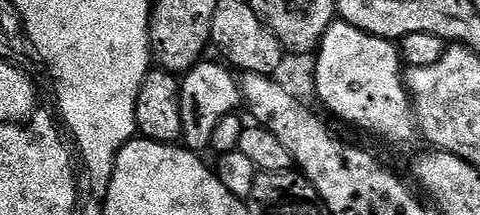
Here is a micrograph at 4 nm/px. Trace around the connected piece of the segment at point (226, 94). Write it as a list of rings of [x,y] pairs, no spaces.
[[[201,60],[192,70],[182,75],[179,83],[179,100],[181,102],[181,142],[188,150],[206,151],[211,145],[213,128],[225,116],[236,113],[241,106],[241,86],[236,75],[226,65],[218,61]]]

